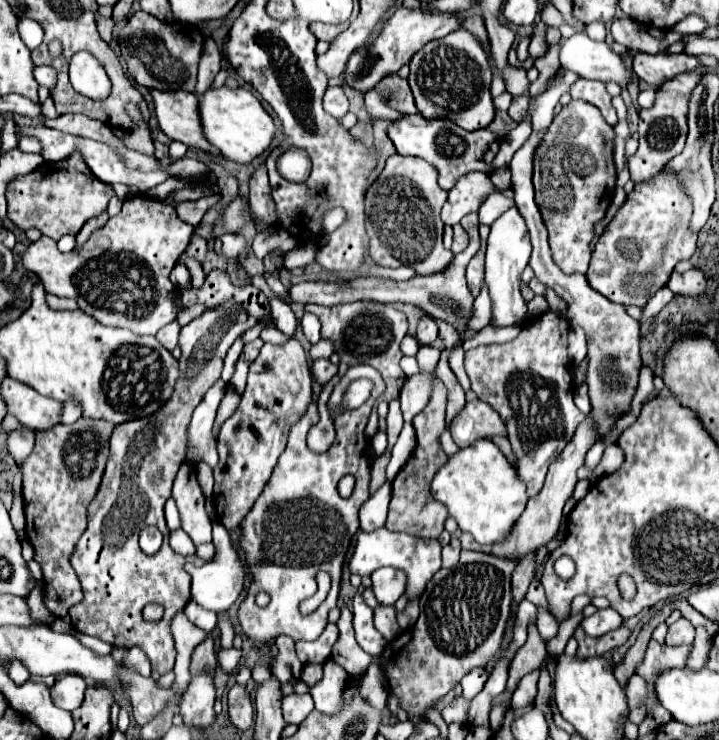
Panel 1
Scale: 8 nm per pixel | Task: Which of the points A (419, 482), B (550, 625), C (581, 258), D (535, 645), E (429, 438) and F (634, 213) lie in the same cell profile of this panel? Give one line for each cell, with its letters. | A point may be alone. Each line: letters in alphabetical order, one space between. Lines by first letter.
A E
B
C
D
F

